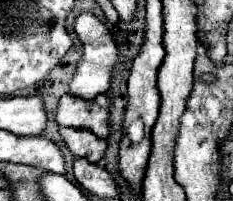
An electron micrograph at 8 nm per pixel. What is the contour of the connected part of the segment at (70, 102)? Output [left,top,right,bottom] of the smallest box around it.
[54,94,110,138]

